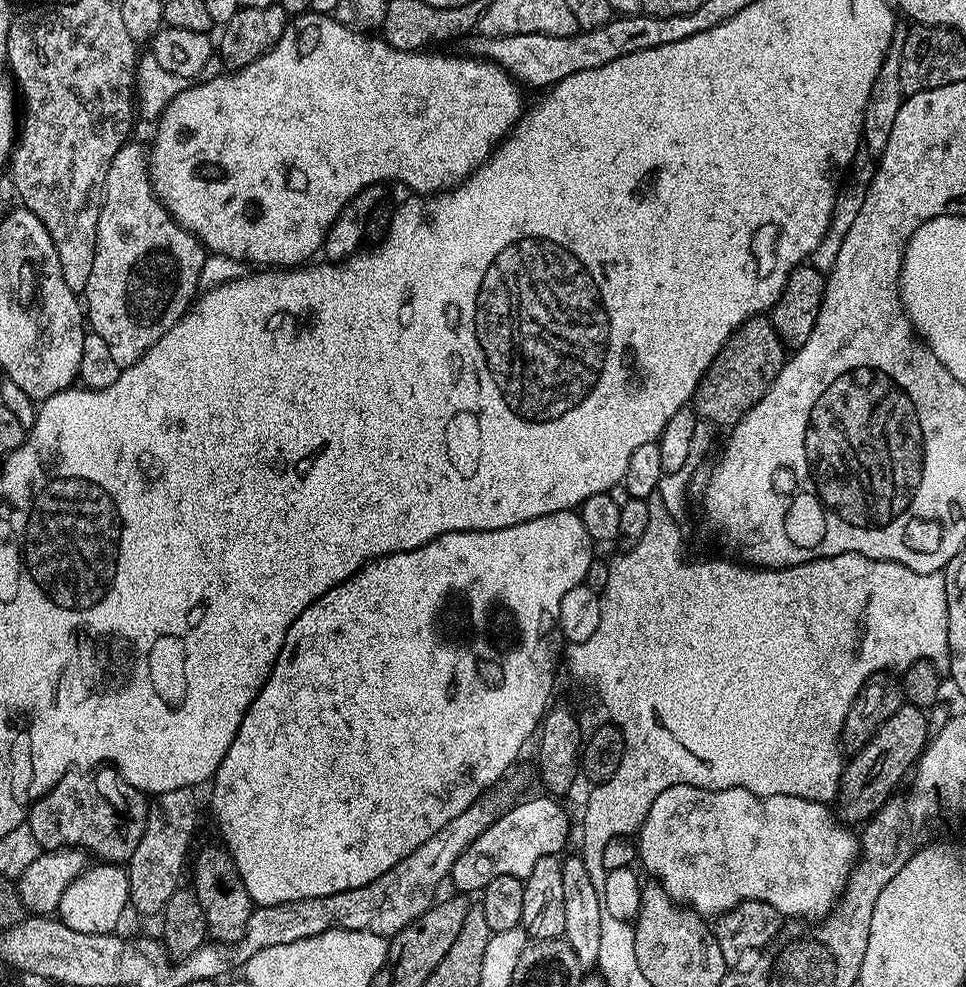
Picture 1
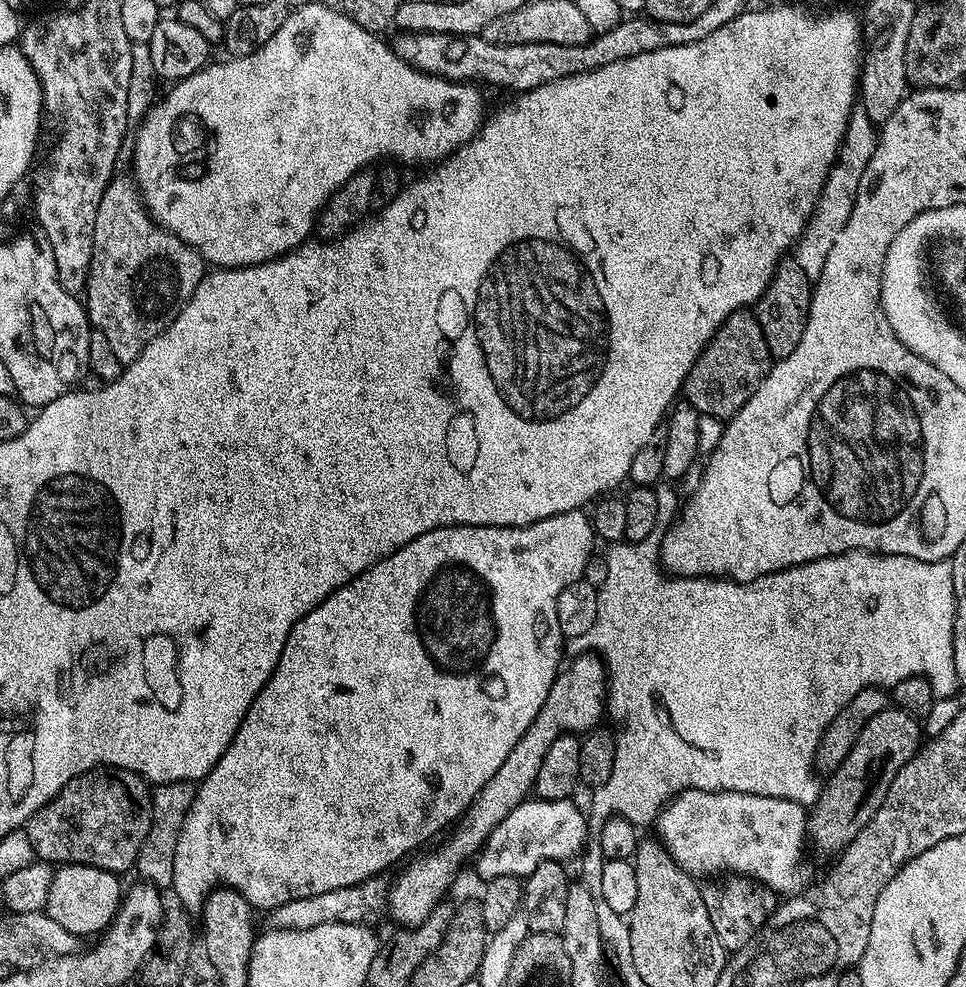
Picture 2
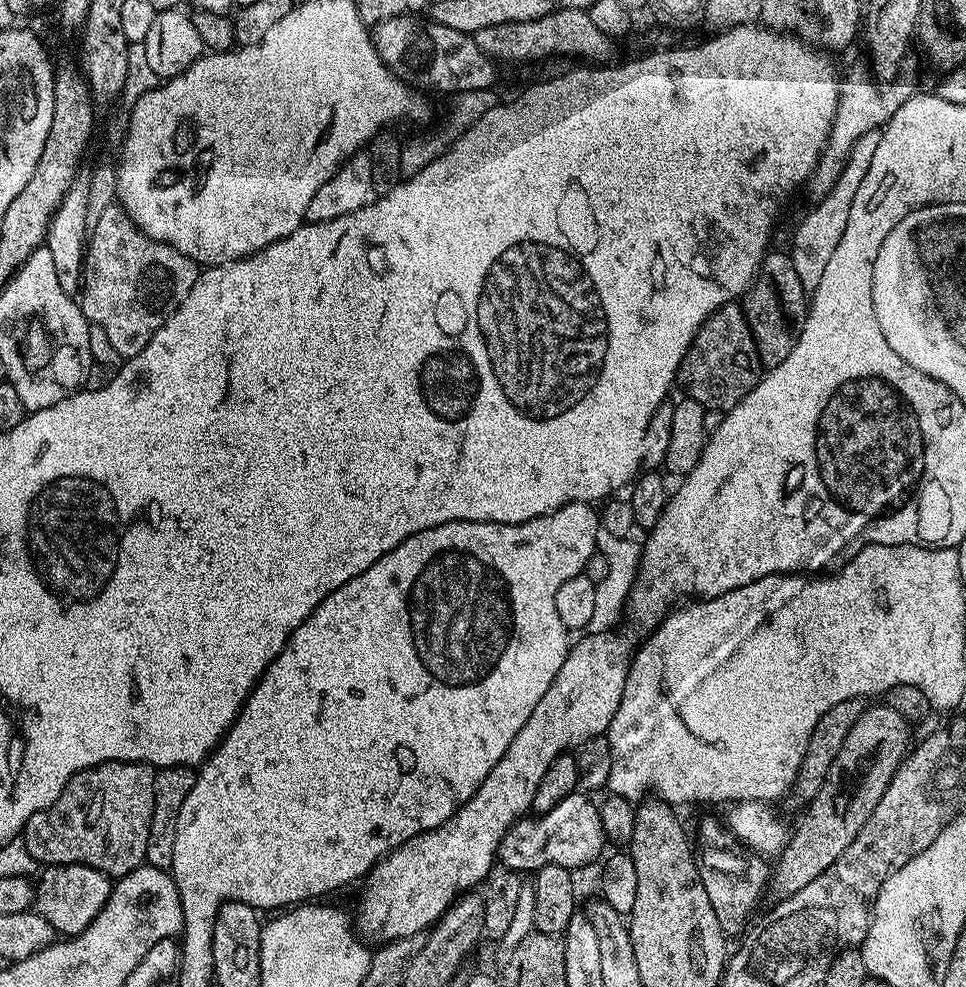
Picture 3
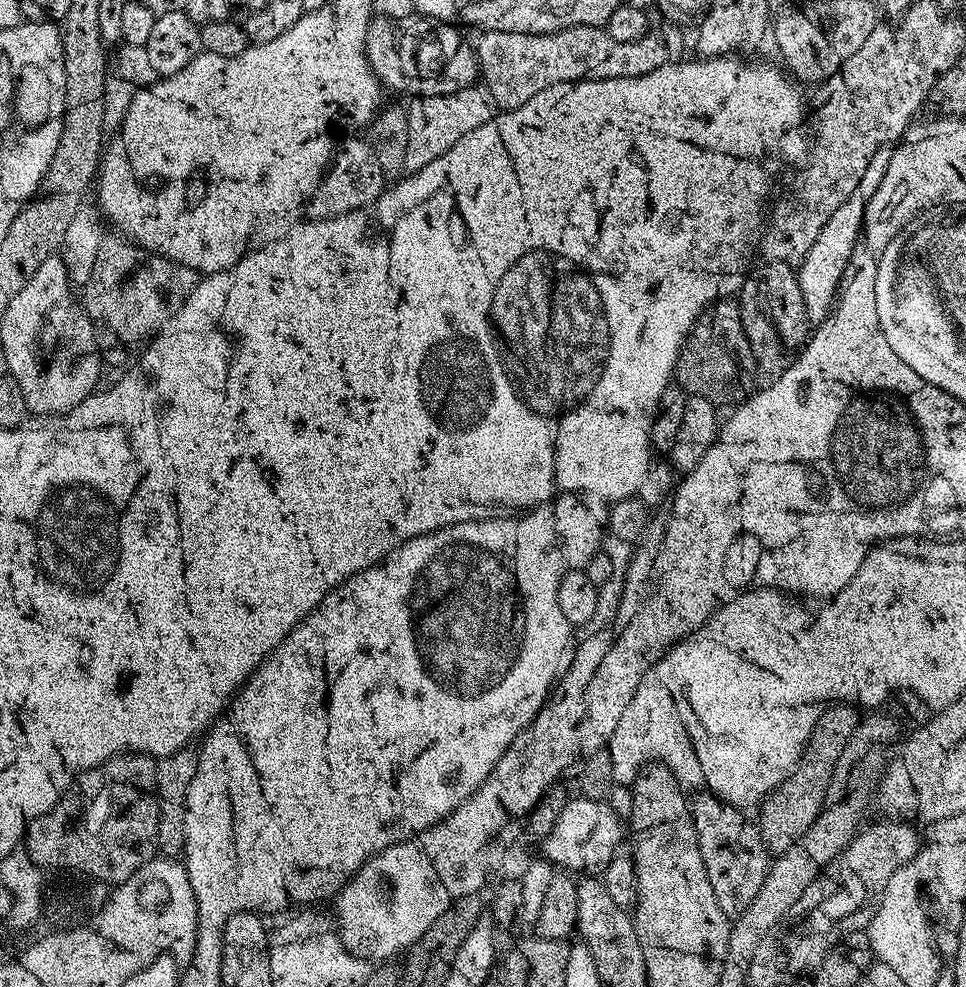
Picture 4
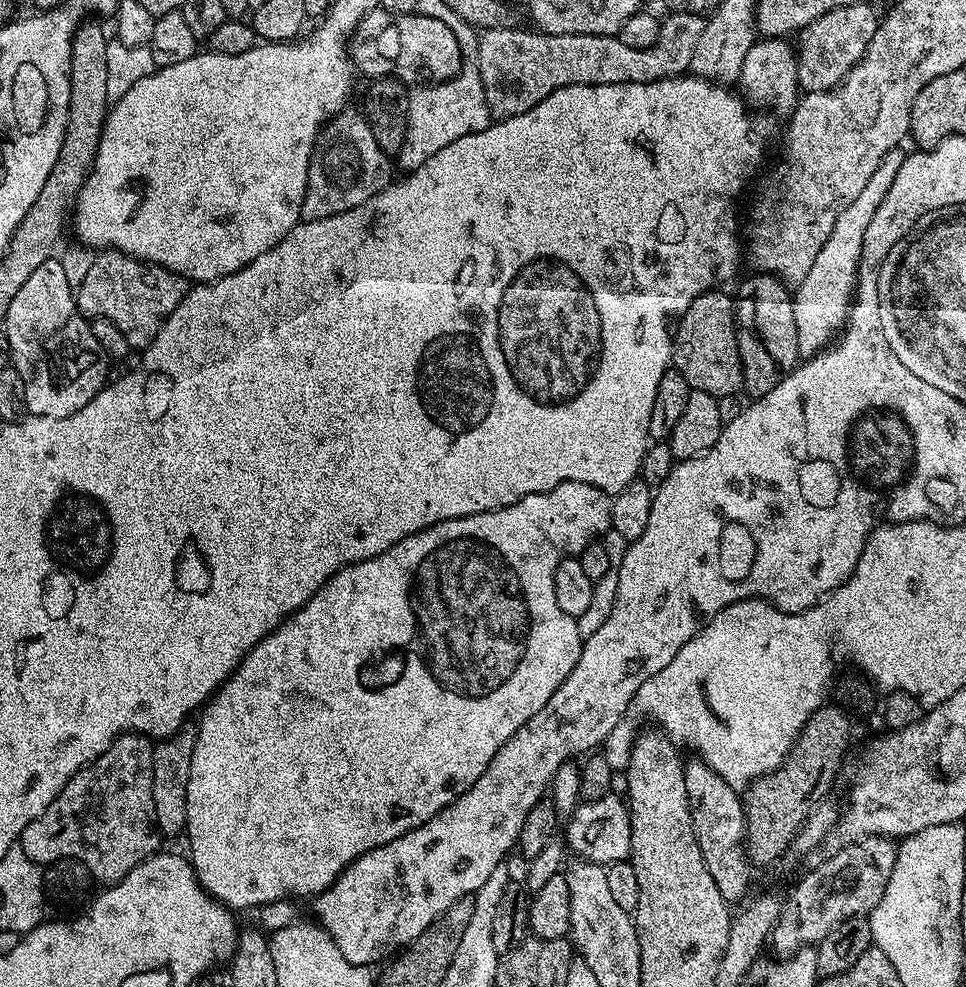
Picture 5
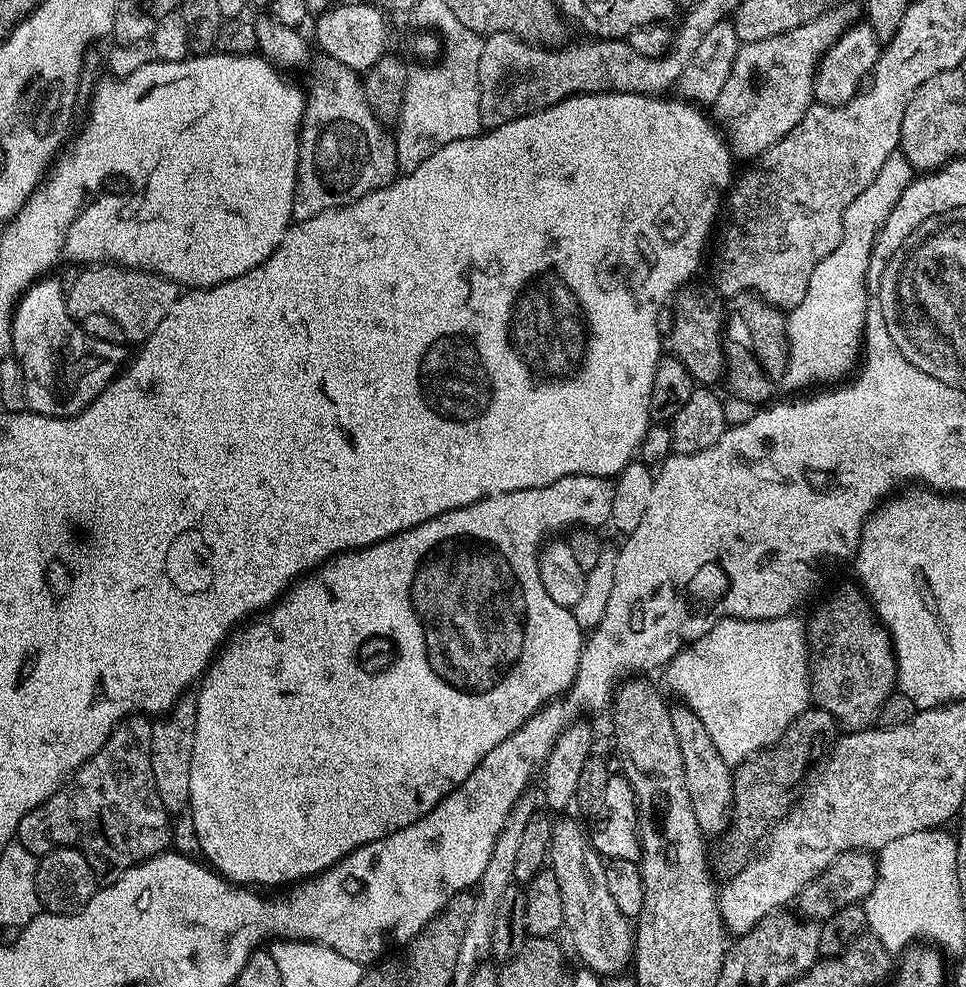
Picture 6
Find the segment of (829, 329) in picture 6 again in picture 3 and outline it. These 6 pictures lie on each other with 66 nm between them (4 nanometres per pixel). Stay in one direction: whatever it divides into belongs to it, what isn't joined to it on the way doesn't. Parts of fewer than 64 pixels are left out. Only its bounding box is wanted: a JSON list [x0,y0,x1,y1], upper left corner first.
[790,155,868,290]

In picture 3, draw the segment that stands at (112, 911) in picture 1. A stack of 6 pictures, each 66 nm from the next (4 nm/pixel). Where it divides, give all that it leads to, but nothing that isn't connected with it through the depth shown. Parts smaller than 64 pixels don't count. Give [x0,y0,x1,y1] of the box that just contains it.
[34,864,113,938]

